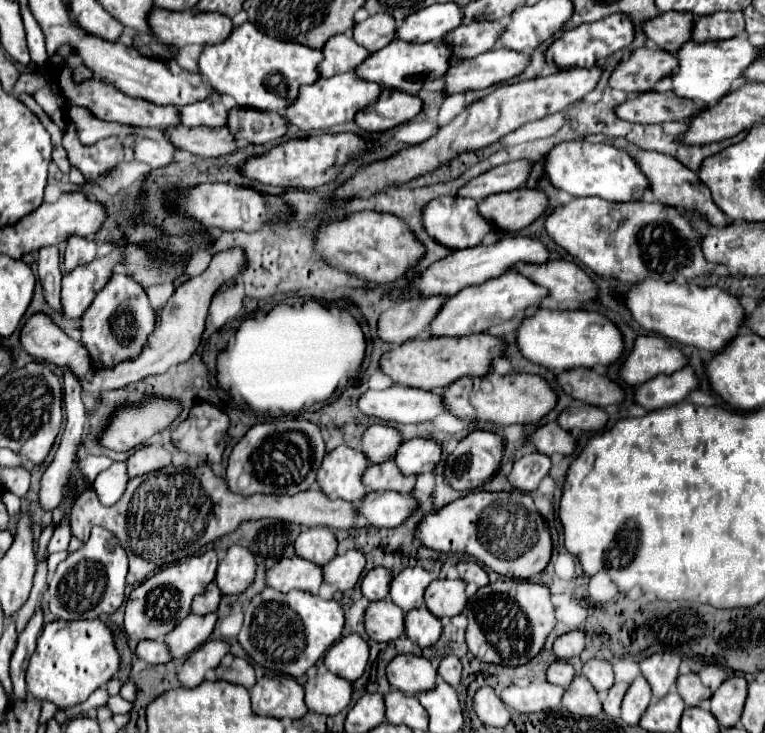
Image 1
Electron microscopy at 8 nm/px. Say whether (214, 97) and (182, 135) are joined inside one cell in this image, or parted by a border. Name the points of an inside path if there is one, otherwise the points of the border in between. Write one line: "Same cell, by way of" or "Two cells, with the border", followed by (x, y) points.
Two cells, with the border (182, 125), (190, 127), (203, 125), (210, 126), (211, 128), (227, 127)

